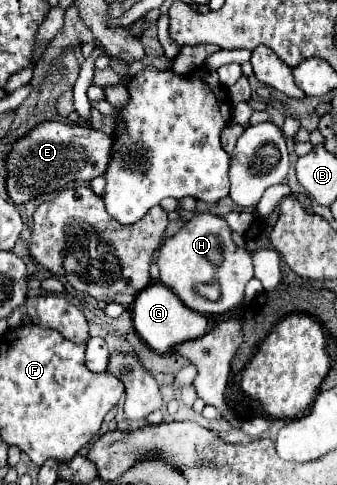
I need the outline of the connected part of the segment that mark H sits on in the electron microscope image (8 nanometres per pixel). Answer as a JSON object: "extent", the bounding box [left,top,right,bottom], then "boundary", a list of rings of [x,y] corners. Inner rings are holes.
{"extent":[157,212,253,314],"boundary":[[[211,212],[195,214],[173,238],[165,240],[157,254],[157,266],[161,272],[161,282],[187,308],[199,314],[223,314],[239,306],[245,298],[245,284],[253,278],[251,254],[233,242],[229,224]],[[205,284],[215,284],[219,296],[207,298],[205,292],[201,292]]]}

